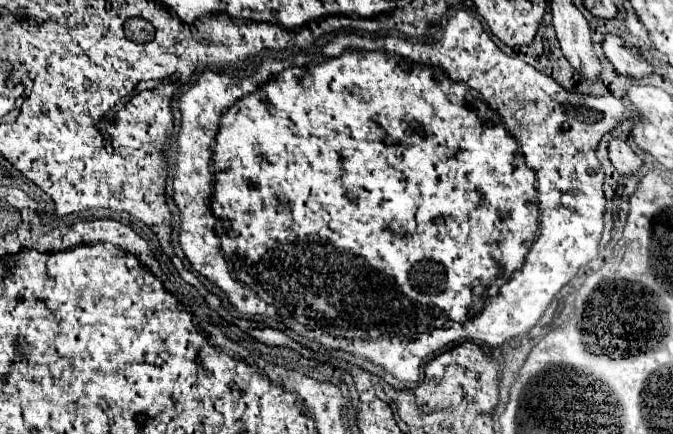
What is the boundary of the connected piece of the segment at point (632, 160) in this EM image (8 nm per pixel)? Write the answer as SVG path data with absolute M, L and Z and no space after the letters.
M613 139L609 143L609 159L621 175L635 175L643 165L641 157L637 157L623 139Z

